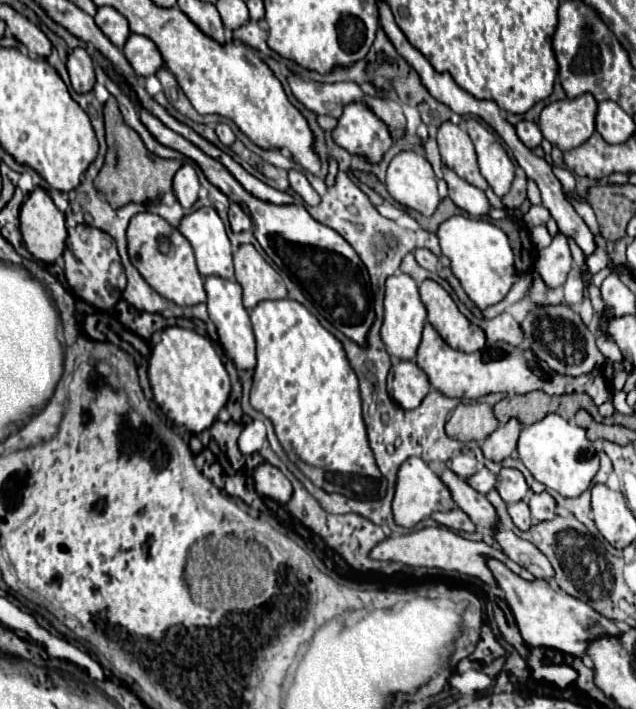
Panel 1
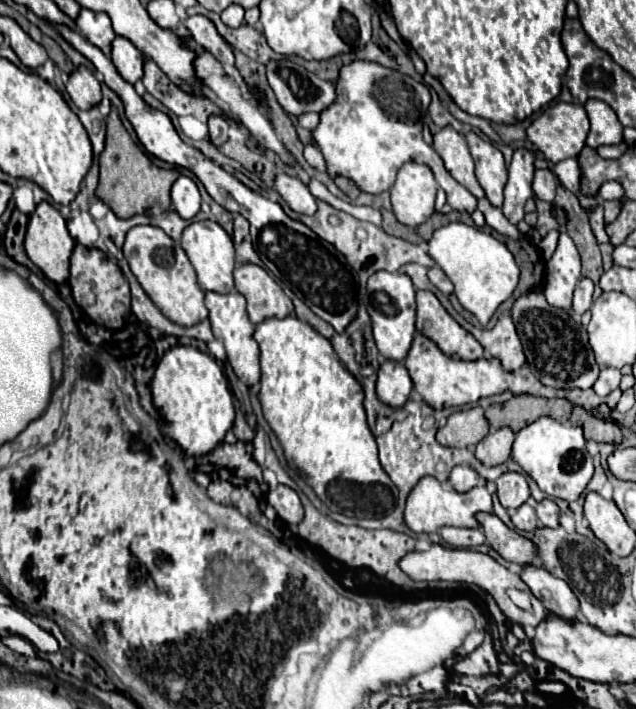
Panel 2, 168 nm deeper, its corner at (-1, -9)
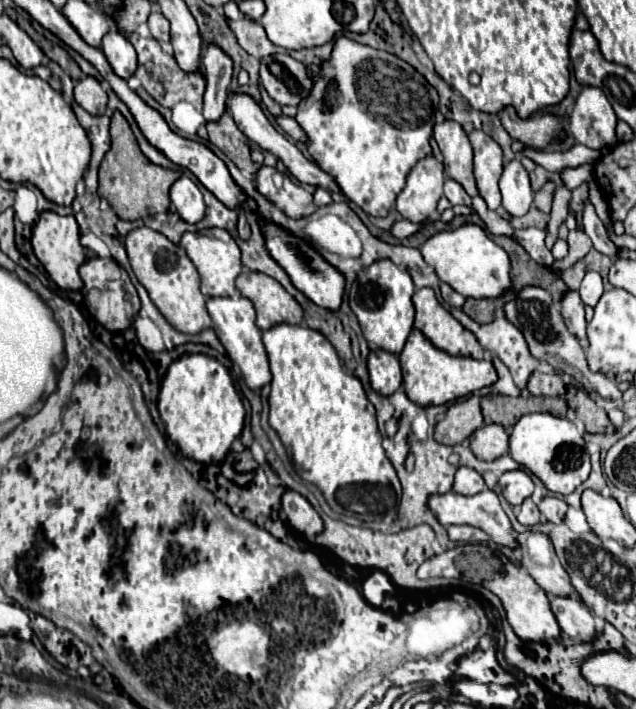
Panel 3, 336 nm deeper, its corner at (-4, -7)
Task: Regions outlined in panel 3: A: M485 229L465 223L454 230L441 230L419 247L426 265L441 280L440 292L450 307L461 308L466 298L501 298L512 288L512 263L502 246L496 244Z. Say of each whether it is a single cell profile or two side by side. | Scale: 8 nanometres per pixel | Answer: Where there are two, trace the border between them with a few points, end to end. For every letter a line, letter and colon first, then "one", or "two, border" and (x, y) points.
A: two, border (441, 281), (451, 285), (464, 299)

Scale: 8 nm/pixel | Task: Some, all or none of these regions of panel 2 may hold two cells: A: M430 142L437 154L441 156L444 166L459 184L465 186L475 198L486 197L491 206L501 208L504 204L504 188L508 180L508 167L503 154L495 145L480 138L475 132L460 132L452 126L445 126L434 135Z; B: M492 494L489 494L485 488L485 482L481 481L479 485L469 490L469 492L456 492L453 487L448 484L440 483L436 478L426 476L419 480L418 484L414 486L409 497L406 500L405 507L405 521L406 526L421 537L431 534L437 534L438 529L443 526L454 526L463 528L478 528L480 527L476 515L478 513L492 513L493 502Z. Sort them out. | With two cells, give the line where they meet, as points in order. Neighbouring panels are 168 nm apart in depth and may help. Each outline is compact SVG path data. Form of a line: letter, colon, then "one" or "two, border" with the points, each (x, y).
A: two, border (465, 132), (466, 143), (473, 160), (474, 175), (485, 196)
B: one

